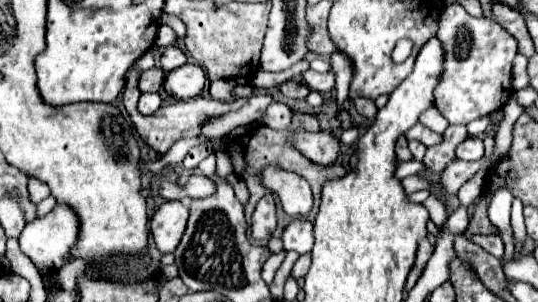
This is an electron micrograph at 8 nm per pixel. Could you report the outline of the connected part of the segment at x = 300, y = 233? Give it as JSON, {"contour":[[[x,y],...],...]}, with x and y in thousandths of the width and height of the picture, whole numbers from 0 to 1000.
{"contour":[[[550,725],[543,732],[524,778],[528,798],[528,825],[532,831],[550,831],[550,838],[572,838],[580,831],[584,811],[584,778],[580,778],[580,738],[569,725]]]}

